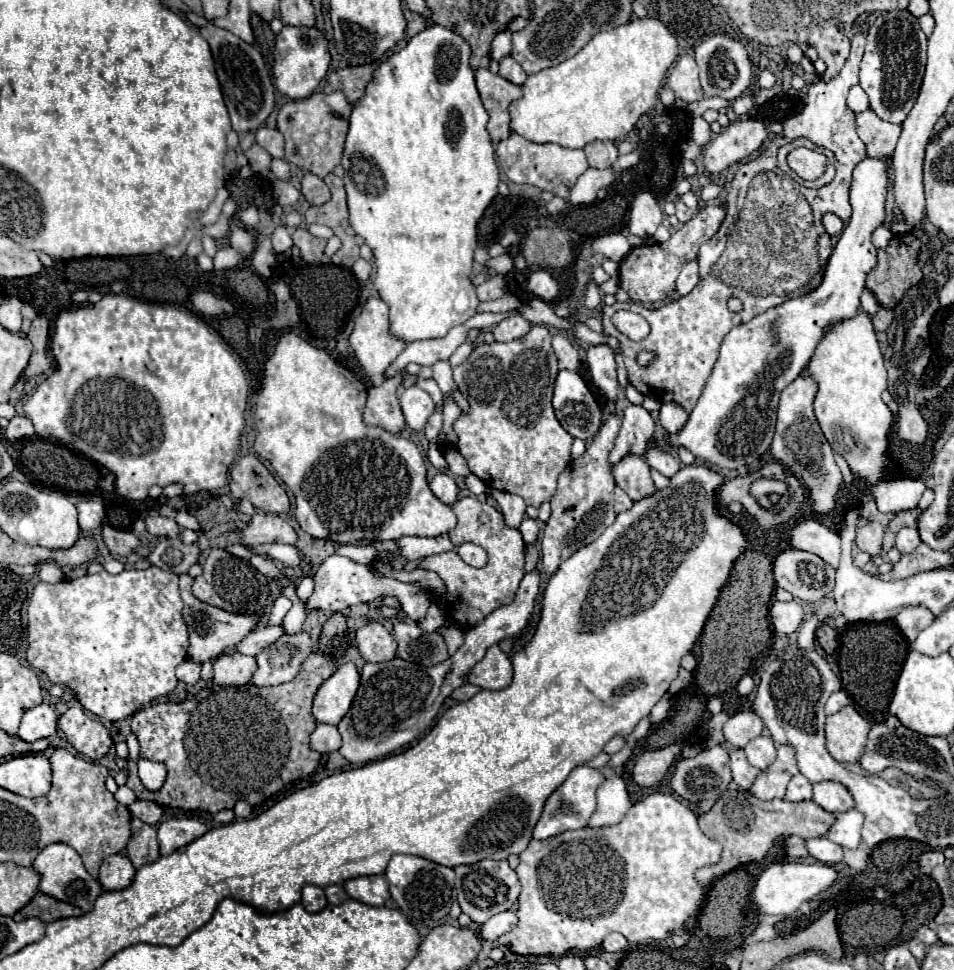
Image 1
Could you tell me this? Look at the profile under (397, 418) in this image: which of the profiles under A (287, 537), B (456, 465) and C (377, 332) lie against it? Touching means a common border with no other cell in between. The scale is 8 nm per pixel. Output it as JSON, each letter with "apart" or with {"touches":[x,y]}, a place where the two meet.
{"A":"apart","B":"apart","C":{"touches":[381,383]}}

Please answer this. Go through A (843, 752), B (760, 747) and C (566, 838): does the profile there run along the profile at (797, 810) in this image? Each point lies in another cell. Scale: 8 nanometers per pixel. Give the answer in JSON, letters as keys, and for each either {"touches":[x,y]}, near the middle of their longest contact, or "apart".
{"A":"apart","B":"apart","C":{"touches":[711,864]}}

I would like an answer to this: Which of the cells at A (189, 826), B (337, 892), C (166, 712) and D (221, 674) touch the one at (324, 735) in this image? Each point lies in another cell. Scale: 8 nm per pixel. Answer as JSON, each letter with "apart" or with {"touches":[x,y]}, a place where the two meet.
{"A":"apart","B":"apart","C":{"touches":[309,740]},"D":"apart"}

